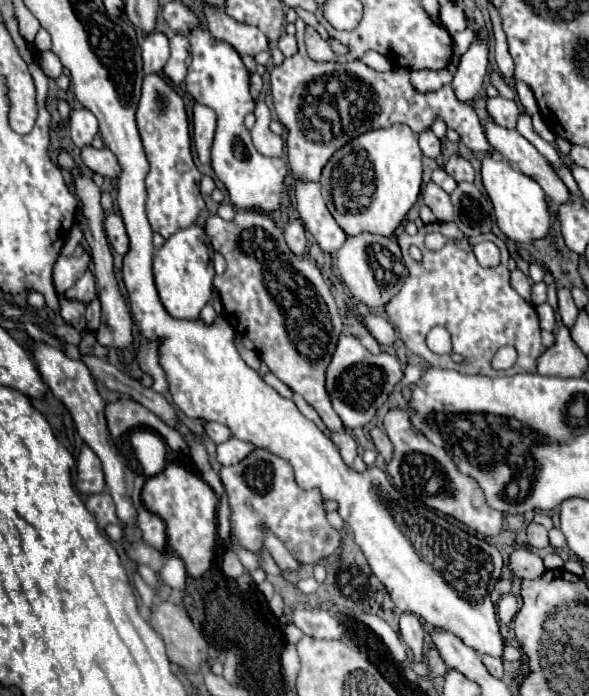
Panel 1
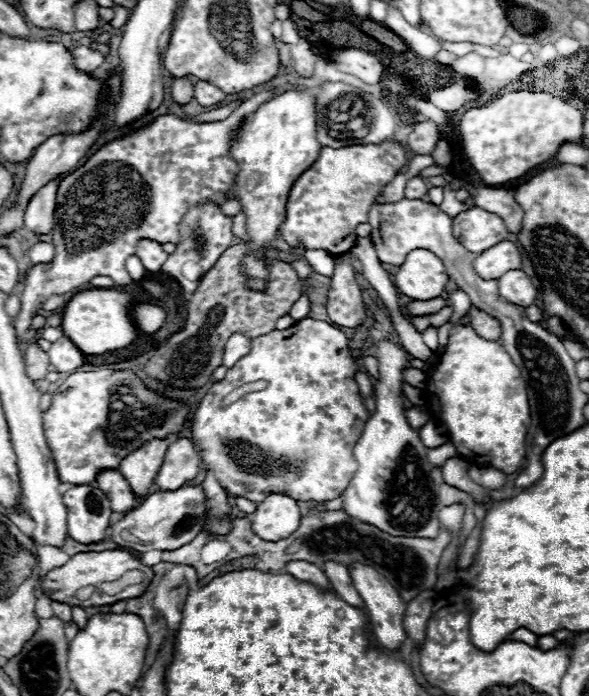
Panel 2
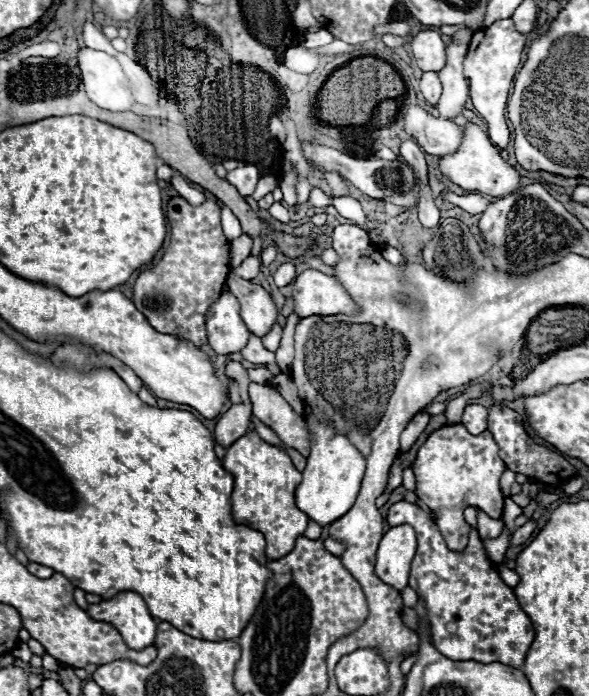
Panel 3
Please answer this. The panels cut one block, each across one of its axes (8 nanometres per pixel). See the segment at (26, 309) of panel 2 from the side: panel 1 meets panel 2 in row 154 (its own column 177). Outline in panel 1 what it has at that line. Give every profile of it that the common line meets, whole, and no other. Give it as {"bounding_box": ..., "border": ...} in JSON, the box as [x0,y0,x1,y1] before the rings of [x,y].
{"bounding_box":[136,76,204,238],"border":[[[144,76],[136,122],[150,162],[150,172],[146,176],[146,214],[152,230],[170,238],[174,232],[196,222],[198,214],[204,210],[204,198],[200,194],[200,172],[190,154],[190,128],[184,100],[162,76]]]}

